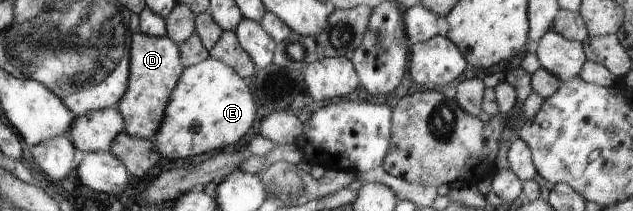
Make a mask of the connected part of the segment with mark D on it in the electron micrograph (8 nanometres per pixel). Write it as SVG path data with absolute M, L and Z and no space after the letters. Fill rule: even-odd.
M142 32L132 35L129 87L121 101L113 106L116 111L121 112L127 134L152 140L161 126L170 96L185 68L181 60L180 45L174 43L169 36L149 36Z

